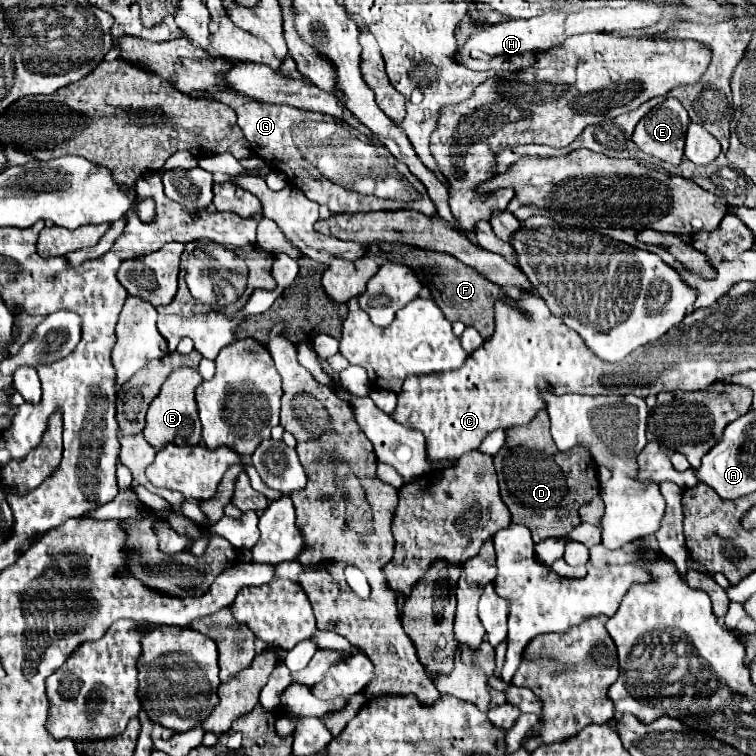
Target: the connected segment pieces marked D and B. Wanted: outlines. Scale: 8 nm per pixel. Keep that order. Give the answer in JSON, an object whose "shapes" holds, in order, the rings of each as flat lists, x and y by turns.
{"shapes":[[[541,410,527,426,513,426,507,430,507,442,493,456,493,464,499,476,501,500,513,514,513,522,525,524,531,530,535,544,547,538,567,536,581,524,579,508,599,494,597,466,593,464,589,450,585,446,575,446,569,452,557,450,545,410]],[[179,368,175,370,163,384,159,396,151,402,147,416,145,416,145,440,155,448,161,450,165,444,177,444,177,446,195,446,199,444,201,424,197,416,197,404,195,404,195,388,203,382,201,374,195,368]]]}

